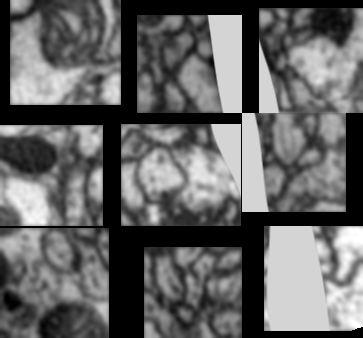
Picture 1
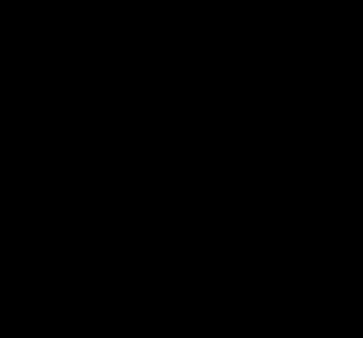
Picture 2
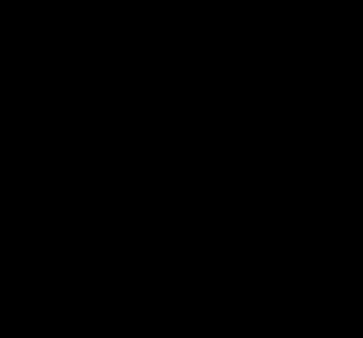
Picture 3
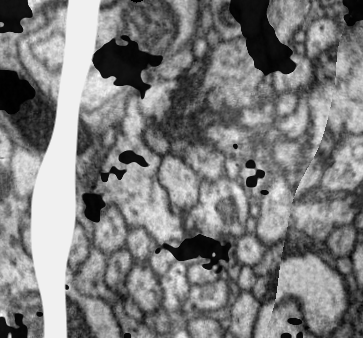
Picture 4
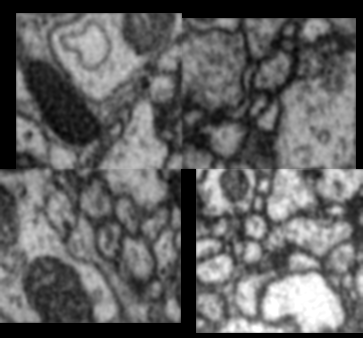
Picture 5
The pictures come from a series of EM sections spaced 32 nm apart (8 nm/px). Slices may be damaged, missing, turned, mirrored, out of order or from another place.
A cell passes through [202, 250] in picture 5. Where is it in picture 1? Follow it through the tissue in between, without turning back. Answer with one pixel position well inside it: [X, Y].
[232, 258]

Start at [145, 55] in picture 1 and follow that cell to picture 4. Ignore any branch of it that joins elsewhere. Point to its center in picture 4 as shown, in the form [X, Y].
[173, 68]

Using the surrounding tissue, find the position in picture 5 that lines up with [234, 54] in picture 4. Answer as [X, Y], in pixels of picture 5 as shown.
[207, 50]

